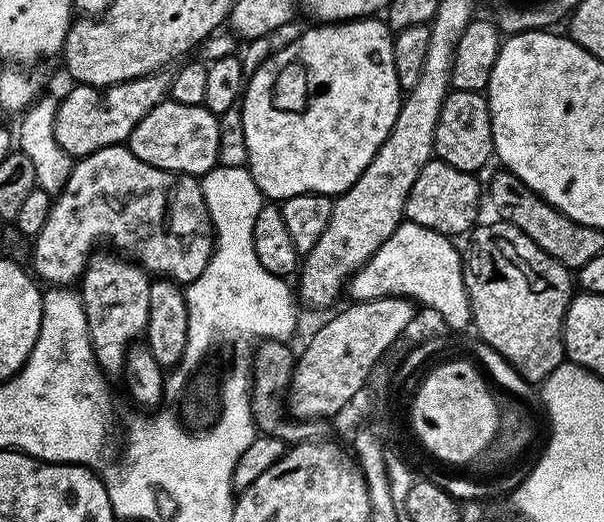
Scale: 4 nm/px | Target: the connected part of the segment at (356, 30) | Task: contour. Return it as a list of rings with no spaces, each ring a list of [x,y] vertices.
[[[375,16],[361,17],[354,21],[337,21],[335,23],[316,23],[313,29],[305,31],[301,37],[293,39],[289,45],[281,47],[277,53],[272,53],[256,70],[251,70],[238,105],[240,113],[240,129],[244,132],[244,149],[248,152],[246,168],[254,175],[254,183],[258,183],[265,198],[279,203],[288,197],[303,193],[326,193],[339,195],[345,193],[366,171],[370,159],[382,147],[382,143],[392,134],[394,123],[398,119],[402,90],[398,83],[398,75],[394,71],[394,47],[392,46],[394,33],[388,30],[382,22],[376,21]]]

